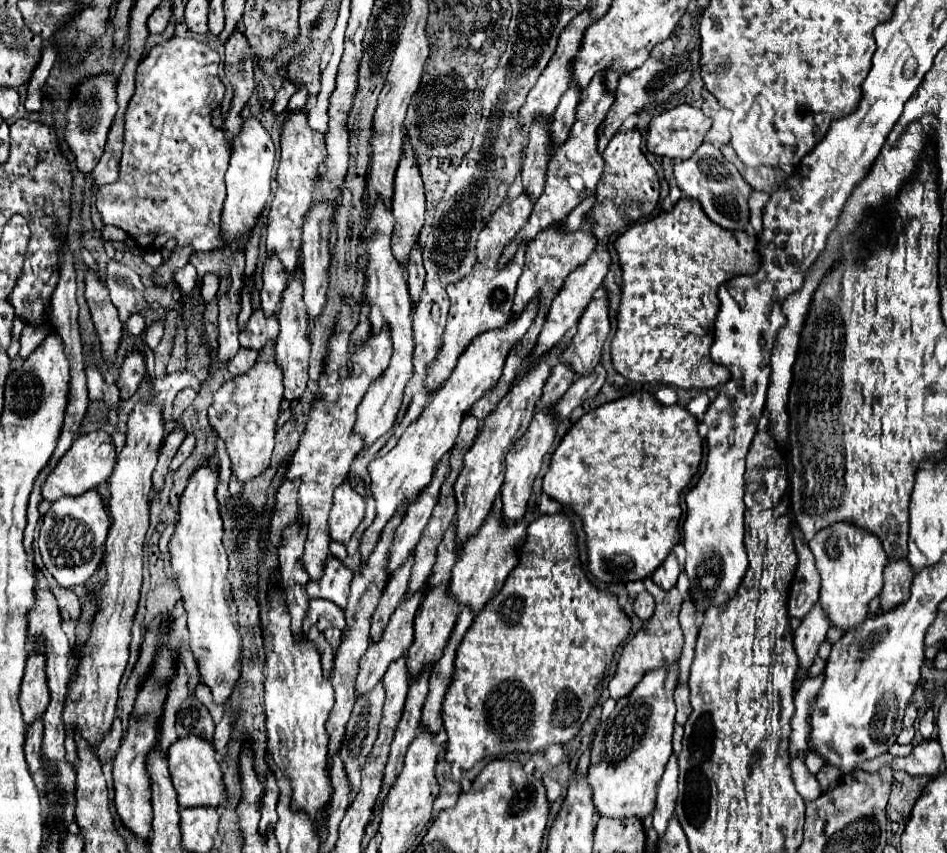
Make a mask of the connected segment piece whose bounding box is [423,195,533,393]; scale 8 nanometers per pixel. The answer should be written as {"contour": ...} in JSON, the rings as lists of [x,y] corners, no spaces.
{"contour":[[[519,195],[515,201],[503,203],[493,213],[493,217],[485,225],[485,229],[479,233],[477,263],[473,265],[471,275],[467,275],[465,279],[461,279],[457,283],[451,283],[447,287],[447,295],[451,299],[451,309],[449,309],[447,327],[445,327],[445,333],[443,333],[439,353],[437,353],[435,361],[427,367],[427,377],[425,377],[425,383],[423,383],[427,393],[437,391],[447,381],[447,377],[455,369],[457,357],[471,343],[471,339],[475,339],[479,333],[485,333],[485,331],[491,331],[491,329],[503,329],[503,325],[509,323],[517,279],[521,277],[521,271],[523,271],[525,247],[521,245],[517,255],[513,257],[513,261],[509,261],[509,265],[501,271],[497,271],[497,261],[499,261],[503,249],[517,235],[517,231],[527,223],[527,217],[531,215],[531,209],[533,209],[533,205],[531,205],[527,195]]]}

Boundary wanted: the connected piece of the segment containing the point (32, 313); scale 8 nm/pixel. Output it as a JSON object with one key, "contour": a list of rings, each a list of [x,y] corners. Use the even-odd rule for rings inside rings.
{"contour":[[[25,263],[23,277],[15,283],[13,293],[9,295],[11,305],[15,307],[15,313],[27,319],[31,325],[39,325],[45,321],[45,309],[49,305],[51,293],[57,285],[59,275],[51,275],[49,279],[41,279],[33,273],[31,263]]]}

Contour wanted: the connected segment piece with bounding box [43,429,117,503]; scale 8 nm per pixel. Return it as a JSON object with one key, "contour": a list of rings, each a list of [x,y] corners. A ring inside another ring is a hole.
{"contour":[[[103,429],[99,431],[91,431],[91,433],[83,433],[79,435],[71,449],[61,457],[61,461],[57,463],[57,467],[53,469],[53,473],[47,477],[45,485],[43,485],[43,499],[47,501],[57,501],[59,497],[65,495],[83,495],[89,489],[95,489],[97,485],[105,483],[115,467],[115,445],[111,441],[111,435]]]}

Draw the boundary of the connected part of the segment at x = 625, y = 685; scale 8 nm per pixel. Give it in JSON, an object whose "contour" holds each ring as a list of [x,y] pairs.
{"contour":[[[647,577],[643,583],[645,583],[647,591],[655,599],[655,613],[653,613],[653,617],[647,623],[643,623],[643,627],[639,629],[639,633],[621,651],[615,677],[609,681],[609,693],[611,693],[613,699],[619,699],[619,697],[625,697],[627,693],[631,693],[631,689],[641,681],[641,677],[647,671],[663,667],[663,665],[673,663],[675,659],[679,659],[681,649],[683,649],[683,639],[685,637],[683,637],[683,631],[681,631],[679,619],[677,619],[681,603],[683,603],[683,597],[679,595],[677,587],[669,589],[669,591],[663,591],[663,589],[659,589],[651,581],[651,577]]]}

